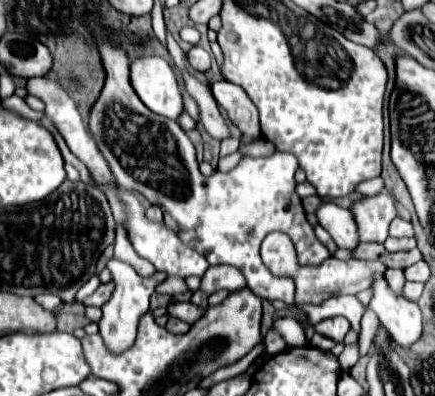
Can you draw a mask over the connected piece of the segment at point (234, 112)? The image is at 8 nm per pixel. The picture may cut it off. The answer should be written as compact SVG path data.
M219 80L211 84L211 92L219 106L223 106L229 114L229 120L247 136L261 136L259 130L259 112L245 94L245 90L233 82Z

